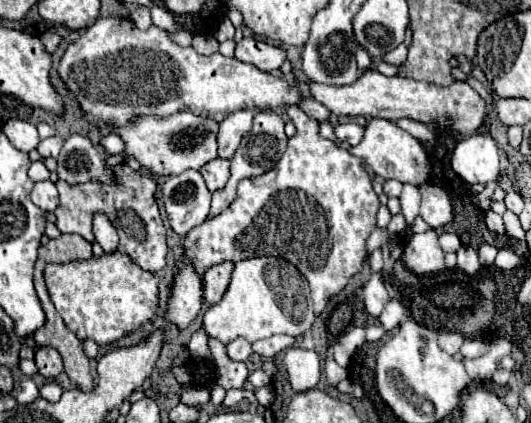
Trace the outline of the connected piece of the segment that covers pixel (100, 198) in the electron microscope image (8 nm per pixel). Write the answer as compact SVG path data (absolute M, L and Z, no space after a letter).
M126 163L114 167L116 175L122 179L120 185L98 185L98 183L86 183L86 185L68 185L66 181L58 181L58 193L60 193L60 205L56 207L56 227L62 233L76 233L84 237L86 241L94 243L94 233L92 233L92 219L96 213L106 215L112 225L116 227L120 235L120 245L118 251L122 255L128 255L136 265L140 265L146 271L160 271L164 267L164 257L166 257L166 235L162 227L162 217L160 209L156 203L156 181L150 173L138 173L130 169Z

